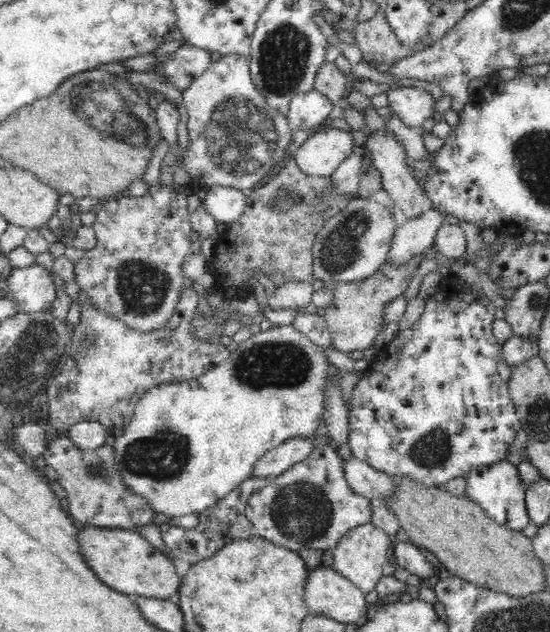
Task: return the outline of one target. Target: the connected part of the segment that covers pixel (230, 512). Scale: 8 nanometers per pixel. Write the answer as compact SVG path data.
M273 479L246 480L231 493L220 498L214 505L208 507L199 517L196 527L183 528L178 525L170 525L168 521L162 521L158 526L161 529L162 538L169 551L177 558L193 564L201 559L212 557L228 543L234 540L248 539L251 536L252 522L245 515L245 505L249 497L265 486L271 485Z

